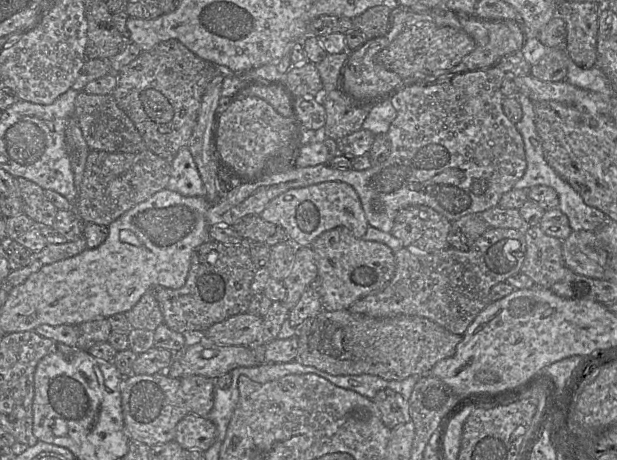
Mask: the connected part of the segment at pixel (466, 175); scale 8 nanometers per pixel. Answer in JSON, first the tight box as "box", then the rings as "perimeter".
{"box":[206,67,526,233],"perimeter":[[[495,67],[490,70],[476,70],[470,72],[464,72],[456,74],[450,78],[446,78],[440,83],[431,83],[430,85],[415,85],[408,87],[397,95],[395,95],[390,101],[394,109],[396,110],[396,118],[391,123],[390,128],[387,132],[387,136],[390,139],[390,154],[388,158],[380,163],[374,164],[369,169],[357,171],[354,169],[350,170],[339,170],[331,167],[329,164],[320,164],[316,166],[307,166],[307,167],[294,167],[286,172],[274,174],[268,176],[260,181],[249,184],[242,184],[232,187],[228,191],[221,191],[220,196],[215,202],[210,202],[209,208],[206,212],[206,221],[209,227],[213,225],[230,225],[233,226],[237,221],[242,219],[245,216],[260,216],[267,204],[279,196],[280,194],[286,192],[287,190],[294,188],[302,188],[314,184],[319,184],[322,182],[328,181],[339,181],[351,185],[357,192],[364,214],[370,226],[375,227],[383,232],[390,233],[395,217],[397,213],[406,207],[409,206],[429,206],[435,211],[439,212],[445,216],[449,221],[453,222],[459,218],[474,213],[482,213],[485,210],[499,206],[499,201],[501,197],[513,189],[515,183],[523,176],[526,170],[526,157],[524,151],[524,143],[522,136],[517,131],[515,124],[513,124],[508,117],[504,114],[502,108],[502,102],[505,98],[501,93],[501,85],[506,77],[506,73],[501,70],[499,67]]]}

